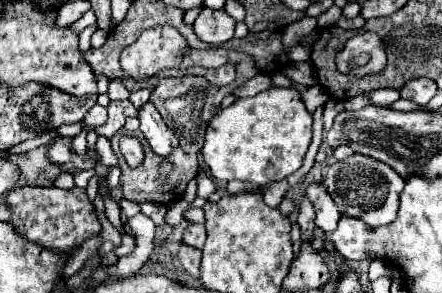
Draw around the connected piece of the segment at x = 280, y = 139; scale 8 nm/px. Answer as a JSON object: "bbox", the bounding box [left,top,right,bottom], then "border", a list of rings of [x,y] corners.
{"bbox":[202,89,312,187],"border":[[[268,89],[248,99],[236,99],[230,107],[222,109],[212,117],[206,129],[206,141],[202,147],[202,157],[210,167],[212,177],[218,181],[250,181],[256,187],[262,187],[272,181],[282,181],[302,167],[304,155],[312,141],[312,113],[302,103],[302,97],[296,89]]]}

